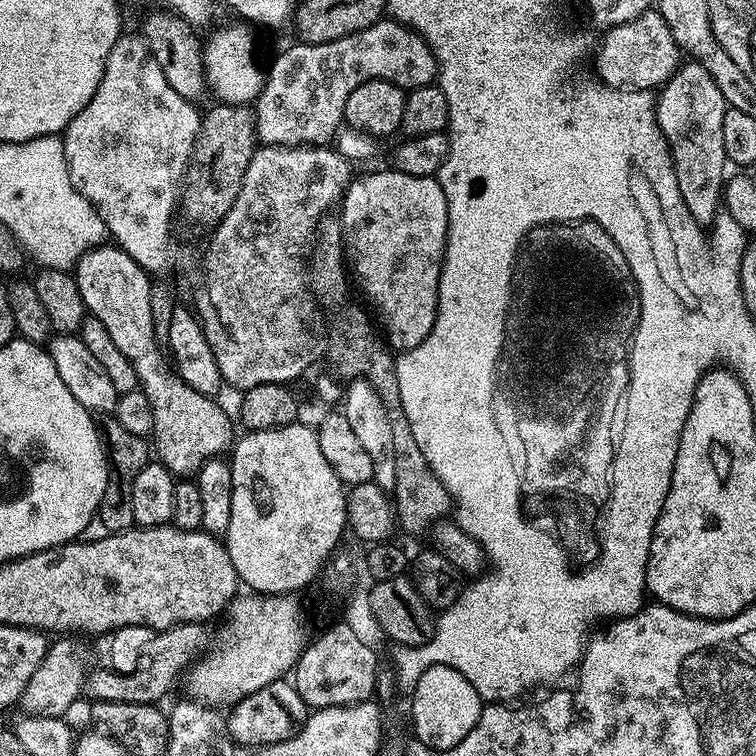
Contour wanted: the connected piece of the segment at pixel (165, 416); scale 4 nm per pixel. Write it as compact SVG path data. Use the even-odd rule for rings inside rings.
M105 242L82 254L74 275L78 290L82 290L82 302L90 315L106 326L118 350L130 358L130 366L134 366L140 379L138 386L146 398L150 398L150 406L154 406L154 430L150 440L155 455L156 452L160 455L157 456L159 463L166 465L177 478L191 477L207 460L219 457L223 453L220 451L233 443L232 424L213 397L198 394L198 390L186 386L182 378L169 369L165 353L158 342L154 342L154 317L150 315L154 284L148 281L151 280L149 273L115 243Z

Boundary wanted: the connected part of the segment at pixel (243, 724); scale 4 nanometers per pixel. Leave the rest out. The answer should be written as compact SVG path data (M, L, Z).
M284 678L262 686L262 690L254 690L254 694L242 697L229 708L232 709L226 712L228 732L237 744L249 750L259 750L268 744L294 738L310 715L308 703L298 694L295 684Z

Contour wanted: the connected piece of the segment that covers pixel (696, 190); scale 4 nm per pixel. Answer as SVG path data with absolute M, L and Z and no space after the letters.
M699 62L681 63L676 72L662 85L656 101L656 122L664 141L668 143L668 152L672 155L674 174L678 178L678 190L681 194L714 194L714 178L726 178L726 168L730 161L722 146L722 118L726 118L728 104L718 88L718 82Z

